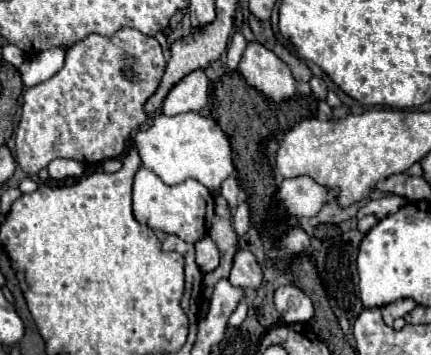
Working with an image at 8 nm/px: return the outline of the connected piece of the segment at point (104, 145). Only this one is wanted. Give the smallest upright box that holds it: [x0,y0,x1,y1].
[16,27,166,175]

